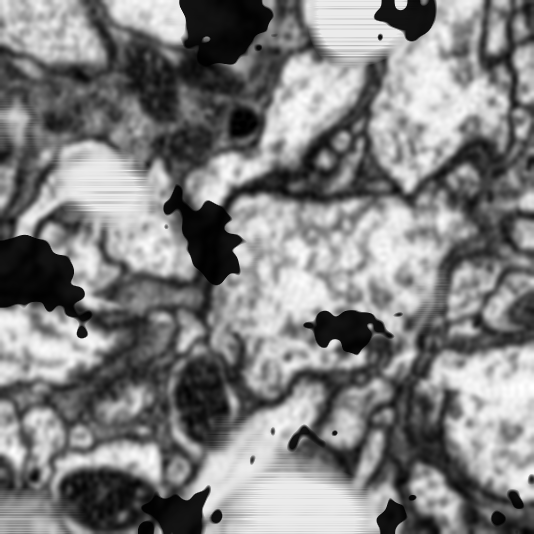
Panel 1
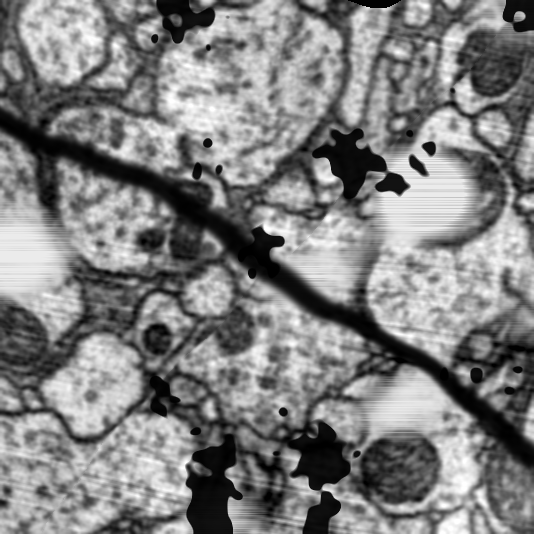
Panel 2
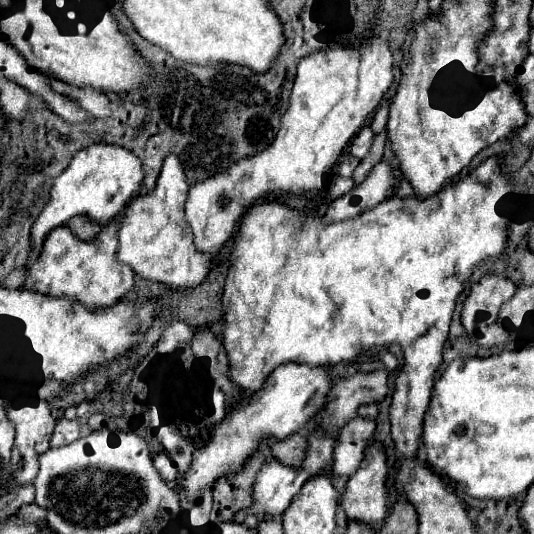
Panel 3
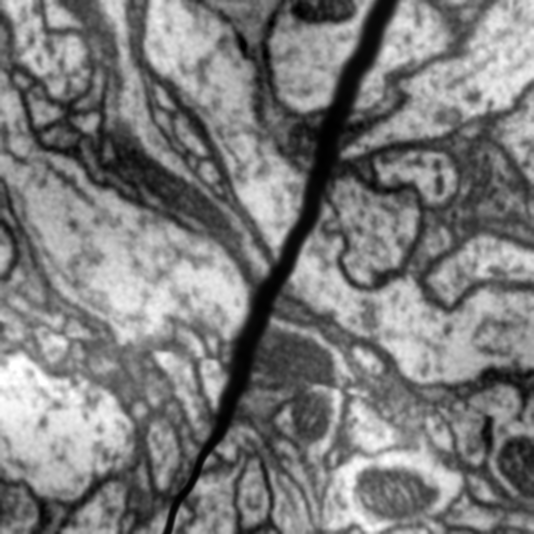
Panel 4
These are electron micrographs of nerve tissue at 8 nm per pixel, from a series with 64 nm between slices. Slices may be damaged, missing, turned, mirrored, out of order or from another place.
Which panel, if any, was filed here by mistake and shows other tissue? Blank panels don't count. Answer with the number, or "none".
2

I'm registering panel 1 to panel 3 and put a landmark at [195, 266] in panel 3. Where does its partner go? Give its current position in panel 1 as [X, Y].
[179, 260]

